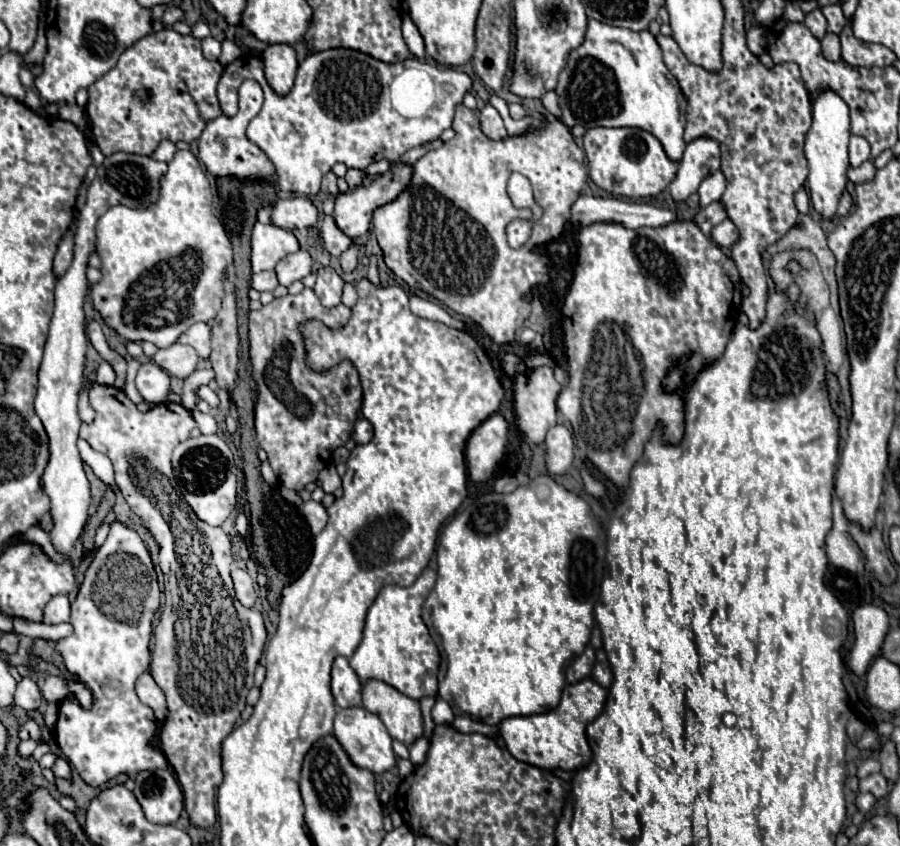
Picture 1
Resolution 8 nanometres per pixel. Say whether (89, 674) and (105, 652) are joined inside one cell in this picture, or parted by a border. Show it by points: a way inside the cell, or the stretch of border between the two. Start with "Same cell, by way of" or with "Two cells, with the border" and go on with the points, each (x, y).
Same cell, by way of (102, 668)

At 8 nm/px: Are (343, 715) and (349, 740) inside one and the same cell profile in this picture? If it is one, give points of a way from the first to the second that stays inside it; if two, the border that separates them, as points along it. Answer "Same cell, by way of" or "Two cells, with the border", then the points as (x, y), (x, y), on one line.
Same cell, by way of (341, 728)

